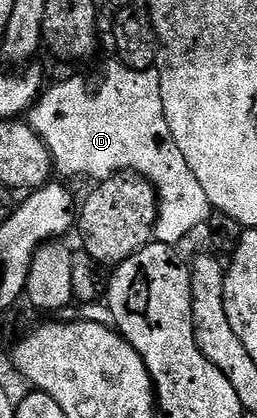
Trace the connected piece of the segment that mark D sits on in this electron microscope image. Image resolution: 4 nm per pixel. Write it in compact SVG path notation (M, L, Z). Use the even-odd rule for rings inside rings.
M124 63L109 65L101 82L94 89L81 77L70 81L50 84L37 99L37 104L27 114L27 124L43 139L53 160L54 170L65 177L90 177L93 183L100 183L115 173L138 173L153 182L157 188L157 222L153 228L154 238L162 245L177 247L184 237L189 237L197 228L204 226L211 216L207 191L195 179L195 171L187 167L183 151L171 135L167 115L163 111L161 75L156 68L132 69Z

